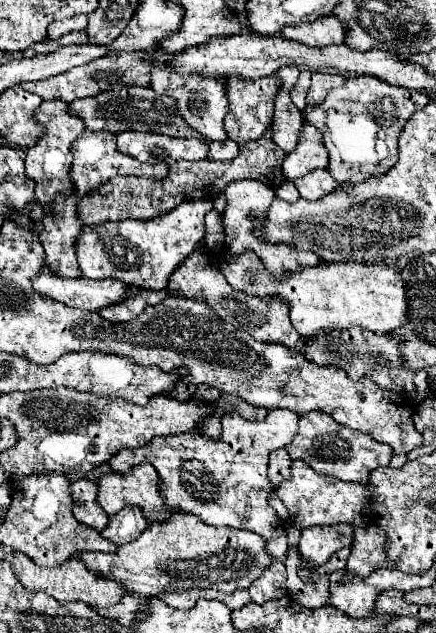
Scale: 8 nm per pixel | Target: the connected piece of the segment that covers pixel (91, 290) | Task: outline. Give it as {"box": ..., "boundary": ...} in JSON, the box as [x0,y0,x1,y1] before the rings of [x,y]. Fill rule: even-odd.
{"box":[31,275,125,311],"boundary":[[[37,275],[31,279],[35,293],[61,301],[67,307],[77,307],[85,311],[99,311],[111,303],[117,303],[125,297],[125,283],[115,279],[93,281],[87,277],[65,279],[57,275]]]}

